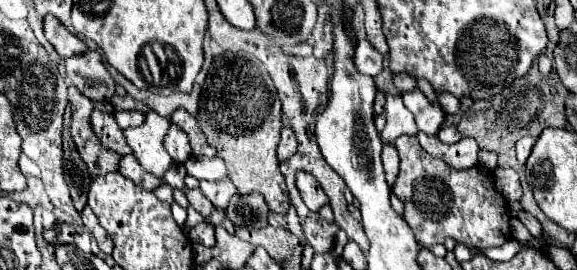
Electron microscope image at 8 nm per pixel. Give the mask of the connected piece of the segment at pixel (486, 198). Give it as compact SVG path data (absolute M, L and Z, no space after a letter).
M400 135L394 145L400 155L400 173L392 191L404 201L404 219L420 245L430 247L454 239L466 247L490 249L510 239L508 205L492 189L492 173L486 167L474 165L464 171L450 169L444 161L428 155L412 135Z

